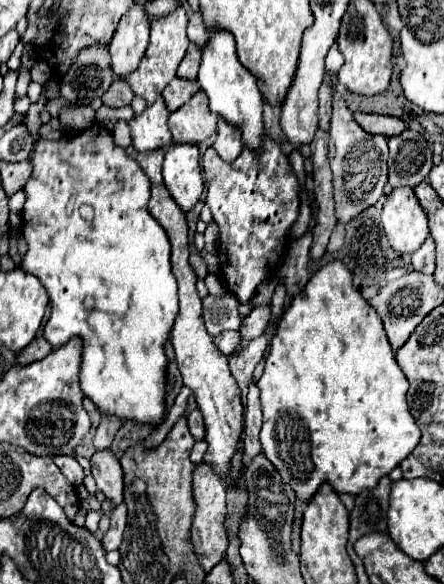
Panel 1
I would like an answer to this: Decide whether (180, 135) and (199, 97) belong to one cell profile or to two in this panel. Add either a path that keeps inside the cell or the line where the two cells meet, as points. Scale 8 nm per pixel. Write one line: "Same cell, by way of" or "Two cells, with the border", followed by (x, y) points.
Same cell, by way of (195, 120)

